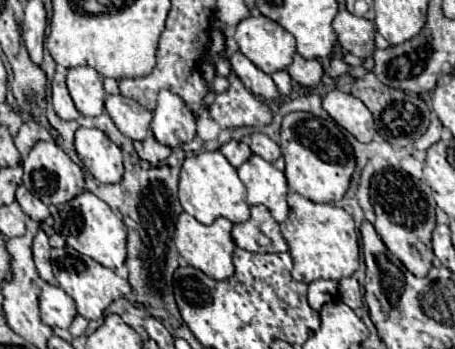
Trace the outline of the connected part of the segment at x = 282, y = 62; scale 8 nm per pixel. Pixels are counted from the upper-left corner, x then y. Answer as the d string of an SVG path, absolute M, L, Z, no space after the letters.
M265 16L241 20L237 24L235 40L239 50L265 74L285 70L295 54L295 38Z

